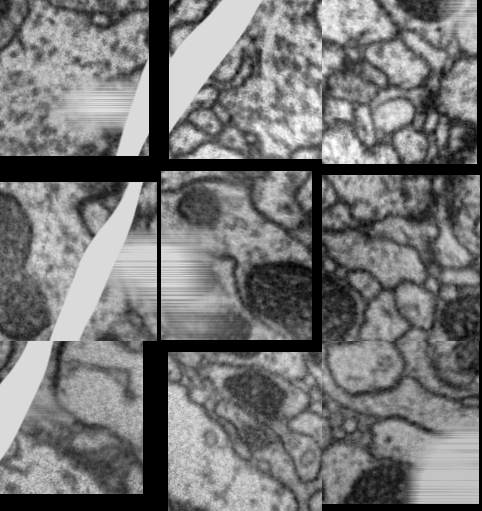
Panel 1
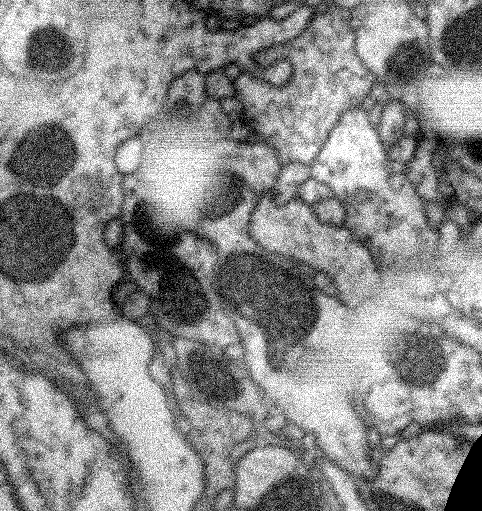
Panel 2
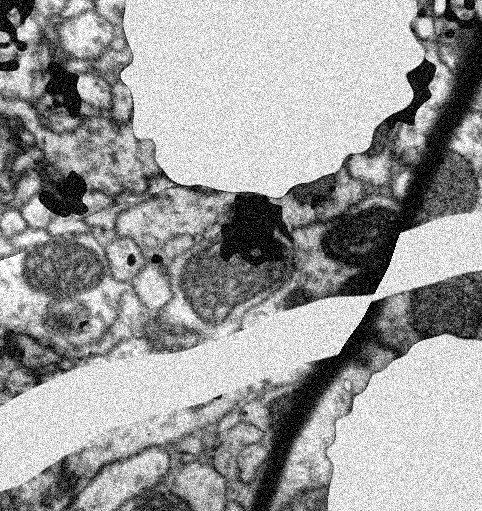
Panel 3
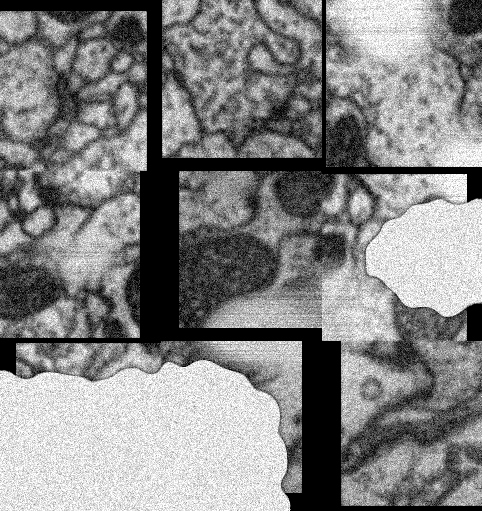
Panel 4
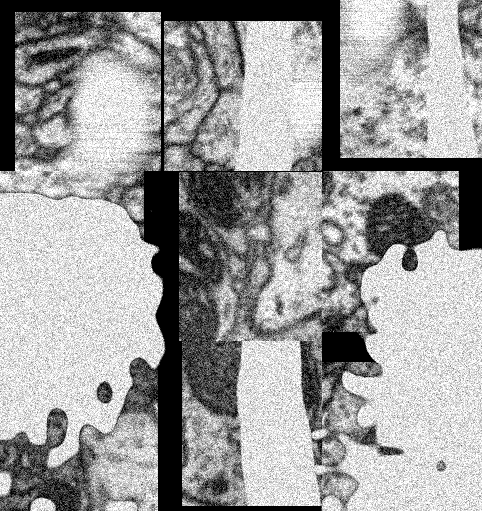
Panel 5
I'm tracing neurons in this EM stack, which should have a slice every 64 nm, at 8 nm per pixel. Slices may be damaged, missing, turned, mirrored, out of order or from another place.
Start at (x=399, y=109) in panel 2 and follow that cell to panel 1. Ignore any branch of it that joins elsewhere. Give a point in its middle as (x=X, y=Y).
(x=362, y=123)

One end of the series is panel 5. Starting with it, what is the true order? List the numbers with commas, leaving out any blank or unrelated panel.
5, 1, 3, 4, 2

